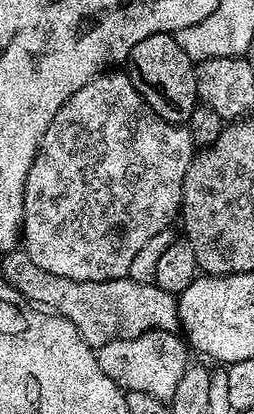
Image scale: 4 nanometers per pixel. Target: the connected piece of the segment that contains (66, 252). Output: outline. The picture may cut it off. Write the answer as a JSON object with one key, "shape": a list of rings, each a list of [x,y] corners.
{"shape":[[[112,69],[112,70],[109,70],[109,71],[108,71],[108,72],[107,72],[107,73],[101,73],[101,74],[99,74],[99,75],[97,75],[97,76],[96,76],[96,78],[94,78],[94,79],[91,79],[91,81],[89,81],[89,83],[87,83],[87,84],[86,84],[86,85],[82,85],[82,89],[78,89],[78,93],[74,93],[74,97],[70,97],[70,101],[66,101],[66,102],[65,102],[65,103],[64,103],[64,104],[63,104],[63,105],[62,105],[62,109],[58,109],[58,113],[54,113],[54,121],[50,121],[50,125],[49,125],[49,126],[48,126],[48,128],[47,128],[47,129],[46,129],[46,133],[45,133],[45,134],[44,134],[44,136],[42,136],[42,137],[41,137],[41,139],[40,139],[40,147],[39,147],[39,149],[37,149],[37,150],[36,150],[36,156],[35,156],[35,157],[34,157],[34,161],[33,161],[33,162],[32,162],[32,164],[31,164],[31,165],[30,165],[30,173],[29,173],[29,174],[28,174],[28,176],[27,176],[27,177],[26,177],[26,185],[25,185],[25,186],[24,186],[24,225],[23,225],[23,228],[22,228],[22,249],[23,249],[23,250],[24,250],[24,252],[25,252],[25,253],[26,253],[26,254],[27,254],[27,255],[28,255],[28,256],[29,256],[29,257],[30,257],[30,261],[34,261],[34,265],[38,265],[38,269],[46,269],[46,273],[54,273],[54,274],[55,274],[55,275],[57,275],[57,276],[58,276],[58,277],[66,277],[66,278],[67,278],[67,279],[73,279],[73,280],[74,280],[74,281],[78,281],[78,282],[79,282],[79,283],[81,283],[81,282],[82,282],[82,281],[110,281],[110,280],[111,280],[111,279],[123,279],[123,278],[125,278],[125,276],[127,276],[127,273],[128,273],[128,270],[129,270],[129,269],[130,269],[130,265],[131,265],[131,263],[132,263],[132,262],[134,262],[134,256],[135,256],[135,255],[136,255],[136,254],[137,254],[137,253],[138,253],[138,252],[140,252],[140,250],[142,250],[142,245],[146,245],[146,241],[150,241],[150,237],[158,237],[158,233],[162,233],[162,232],[163,232],[163,231],[166,231],[166,230],[169,230],[169,228],[171,228],[171,227],[172,227],[172,226],[173,226],[173,225],[172,225],[172,224],[171,224],[171,223],[172,223],[172,222],[174,222],[174,221],[175,221],[175,222],[177,222],[177,219],[178,219],[178,216],[179,216],[179,214],[180,214],[180,202],[181,202],[181,201],[182,201],[182,189],[183,189],[183,188],[184,188],[184,178],[185,178],[185,177],[186,177],[186,169],[190,169],[190,161],[191,161],[191,160],[192,160],[192,157],[193,157],[193,154],[194,154],[194,146],[193,146],[193,147],[192,147],[192,135],[191,135],[191,133],[190,133],[190,132],[188,132],[188,131],[187,131],[187,130],[188,130],[188,129],[189,129],[189,128],[188,128],[188,127],[187,127],[187,126],[184,126],[184,125],[181,125],[181,124],[179,124],[179,123],[167,123],[167,121],[165,121],[165,120],[164,120],[164,119],[163,119],[163,118],[162,118],[162,117],[158,117],[158,113],[154,113],[154,109],[150,109],[150,105],[146,105],[146,101],[145,101],[145,100],[144,100],[144,98],[142,98],[142,97],[141,97],[141,96],[140,96],[140,94],[139,94],[139,93],[138,93],[138,89],[134,89],[134,85],[133,85],[133,84],[132,84],[132,83],[131,83],[131,82],[130,82],[130,80],[129,80],[129,79],[128,79],[128,76],[127,76],[127,74],[125,74],[125,72],[124,72],[124,71],[123,71],[123,70],[120,70],[120,69]]]}

